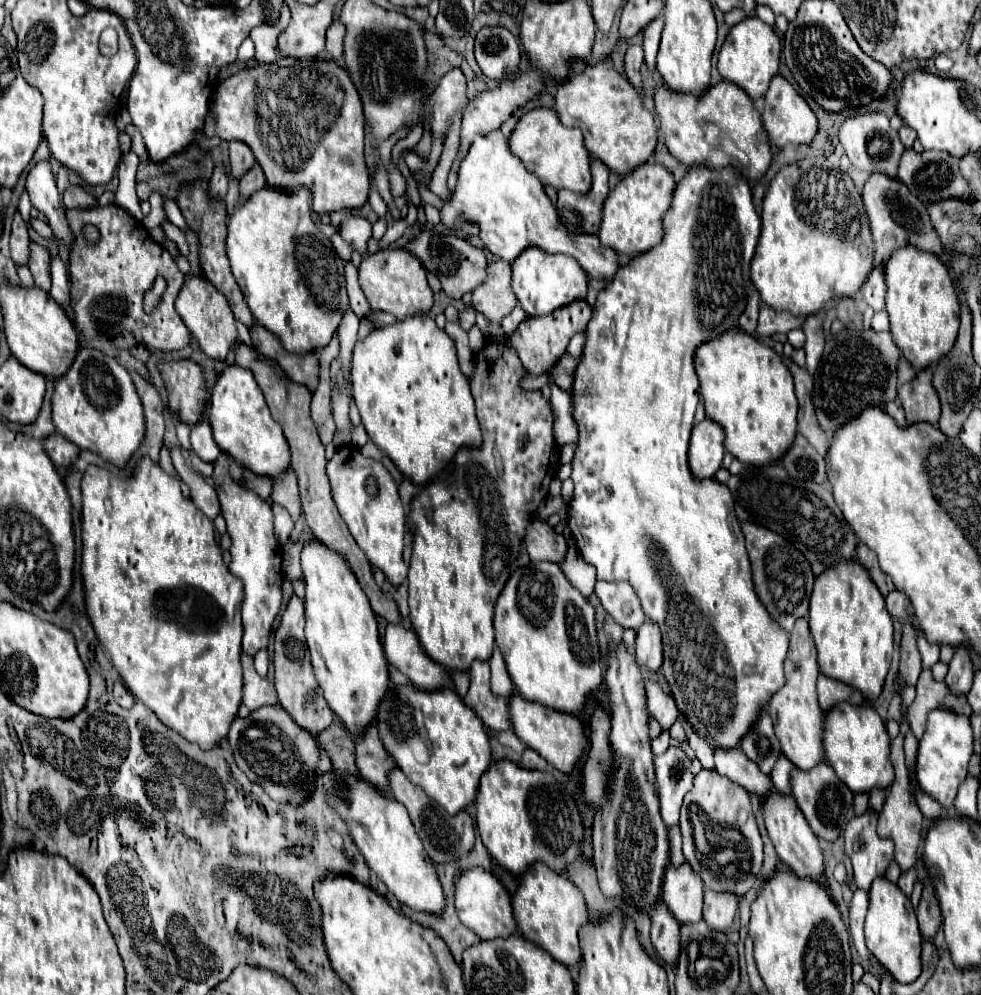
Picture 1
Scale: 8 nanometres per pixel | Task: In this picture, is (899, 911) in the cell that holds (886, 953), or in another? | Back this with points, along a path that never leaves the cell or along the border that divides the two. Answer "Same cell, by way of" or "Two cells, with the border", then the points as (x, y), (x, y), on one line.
Same cell, by way of (891, 932)

